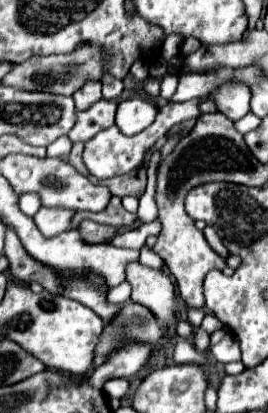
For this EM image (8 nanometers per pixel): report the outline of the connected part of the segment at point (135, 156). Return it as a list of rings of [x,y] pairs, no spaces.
[[[188,100],[188,102],[182,102],[182,104],[166,104],[166,106],[160,106],[158,108],[158,114],[156,114],[156,120],[146,128],[142,130],[140,134],[136,136],[124,136],[118,126],[110,126],[102,132],[98,132],[94,138],[90,138],[84,146],[84,164],[86,168],[90,170],[90,174],[94,174],[96,178],[112,178],[112,176],[118,176],[118,174],[126,174],[130,170],[134,170],[142,158],[144,158],[144,152],[148,148],[152,148],[162,136],[166,136],[166,132],[176,126],[176,124],[182,124],[186,120],[196,120],[200,116],[200,110],[198,110],[198,102],[200,100]]]

